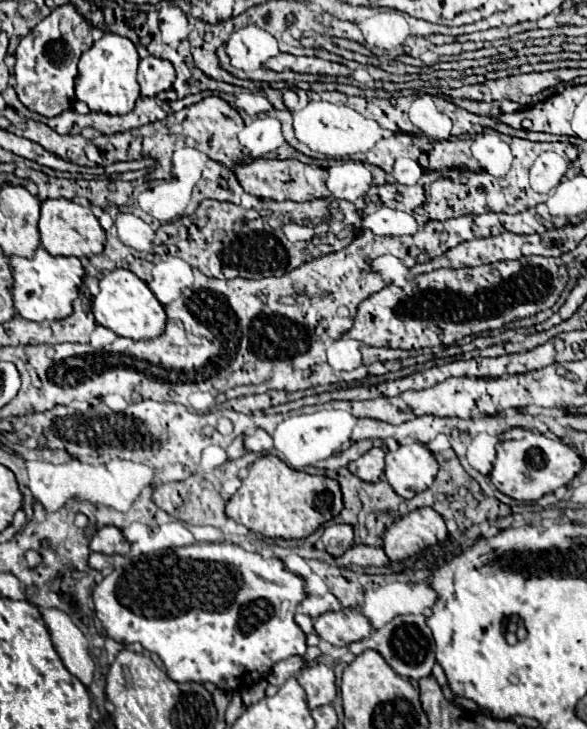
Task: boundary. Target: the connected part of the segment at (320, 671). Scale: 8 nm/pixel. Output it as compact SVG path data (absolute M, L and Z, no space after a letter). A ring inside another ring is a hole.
M321 662L305 666L297 674L297 682L303 686L303 690L307 694L309 708L331 704L337 696L335 672L333 672L333 668L321 664Z

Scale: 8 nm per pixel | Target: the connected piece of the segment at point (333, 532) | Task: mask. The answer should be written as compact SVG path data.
M333 524L325 528L323 532L323 542L329 554L341 556L347 548L353 546L353 528L345 524Z

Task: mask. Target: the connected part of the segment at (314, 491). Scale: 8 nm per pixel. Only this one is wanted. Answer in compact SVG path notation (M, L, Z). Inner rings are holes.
M265 454L251 468L235 496L227 502L227 516L267 538L305 538L341 512L341 490L327 476L291 470L273 454Z

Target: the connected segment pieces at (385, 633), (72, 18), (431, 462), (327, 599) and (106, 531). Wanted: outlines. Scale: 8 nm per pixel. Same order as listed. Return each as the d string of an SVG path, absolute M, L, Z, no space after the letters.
M425 610L423 614L407 614L407 616L397 616L393 618L389 624L385 624L383 628L375 630L369 638L365 640L359 640L359 642L353 642L347 646L347 650L351 654L361 654L365 650L377 650L385 662L403 678L413 678L413 680L419 680L423 676L429 676L431 674L431 668L435 664L435 642L433 642L433 636L431 636L431 630L429 626L425 624L425 618L429 616L431 612Z
M71 4L55 8L17 46L15 92L17 92L19 100L31 112L37 112L47 118L69 110L75 102L73 82L77 76L77 62L91 44L93 44L91 24Z
M413 442L409 446L399 446L397 450L387 452L385 456L385 478L401 498L413 498L417 492L429 488L433 484L435 474L437 474L437 460L419 442Z
M327 592L325 596L309 596L309 598L305 598L299 608L301 608L303 614L309 614L315 620L315 618L319 618L325 612L341 610L343 606L341 606L341 602L331 592Z
M103 526L97 530L97 534L91 538L91 550L101 552L101 554L127 554L129 552L129 542L121 534L119 528L115 526Z

